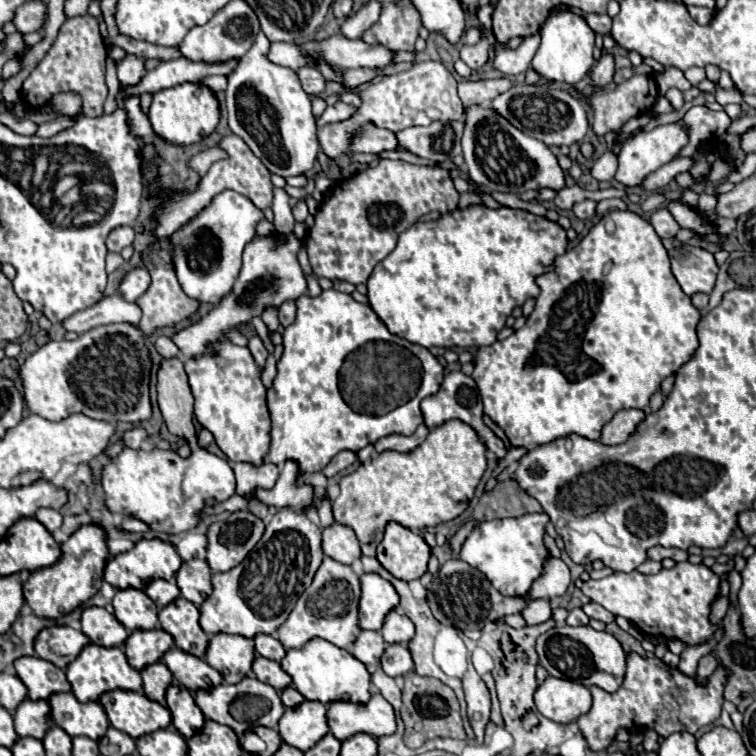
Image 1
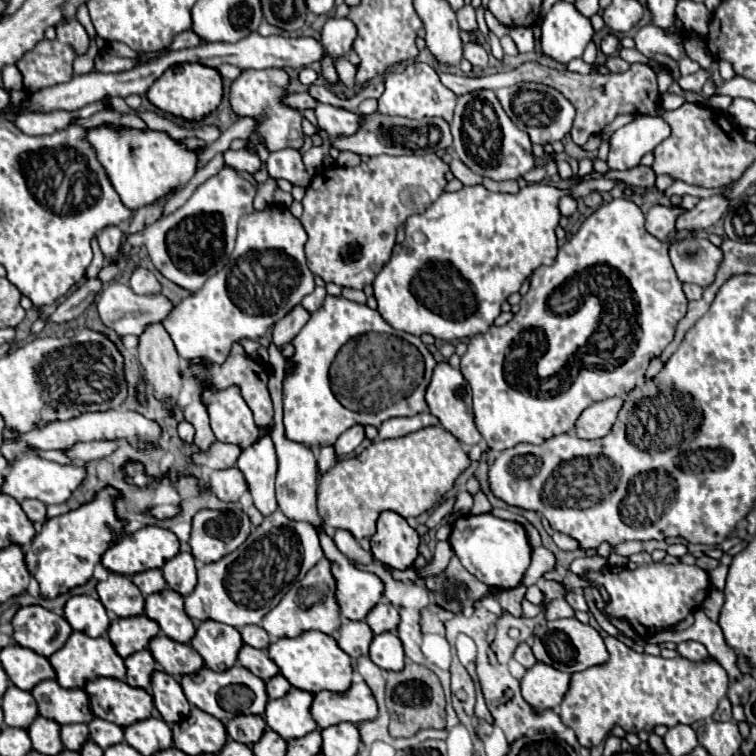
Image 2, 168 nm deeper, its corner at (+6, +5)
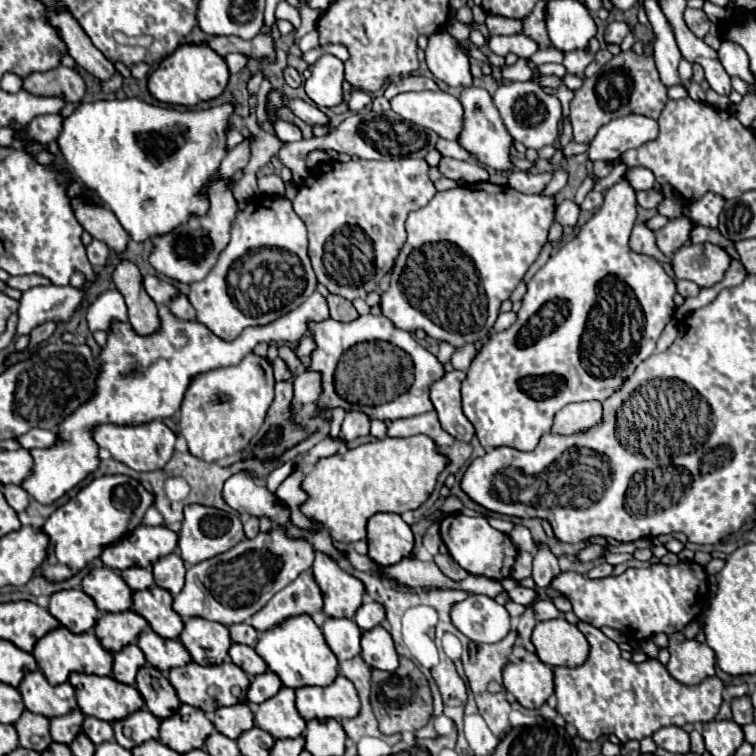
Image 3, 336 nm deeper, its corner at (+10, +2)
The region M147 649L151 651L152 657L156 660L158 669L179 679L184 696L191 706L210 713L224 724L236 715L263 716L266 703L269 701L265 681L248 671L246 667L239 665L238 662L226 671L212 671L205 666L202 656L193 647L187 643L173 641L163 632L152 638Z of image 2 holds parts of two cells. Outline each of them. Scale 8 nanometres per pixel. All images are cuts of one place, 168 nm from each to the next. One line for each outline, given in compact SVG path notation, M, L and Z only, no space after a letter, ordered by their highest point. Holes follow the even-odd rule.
M163 632L152 638L148 645L158 669L180 679L181 675L195 673L205 666L202 656L187 643L173 641Z
M238 662L230 669L219 672L204 666L195 673L181 675L179 682L184 690L184 696L191 706L196 706L198 709L210 713L215 719L223 721L224 724L227 724L229 719L233 719L236 715L263 716L266 703L269 701L265 681L248 671L246 667L239 665Z

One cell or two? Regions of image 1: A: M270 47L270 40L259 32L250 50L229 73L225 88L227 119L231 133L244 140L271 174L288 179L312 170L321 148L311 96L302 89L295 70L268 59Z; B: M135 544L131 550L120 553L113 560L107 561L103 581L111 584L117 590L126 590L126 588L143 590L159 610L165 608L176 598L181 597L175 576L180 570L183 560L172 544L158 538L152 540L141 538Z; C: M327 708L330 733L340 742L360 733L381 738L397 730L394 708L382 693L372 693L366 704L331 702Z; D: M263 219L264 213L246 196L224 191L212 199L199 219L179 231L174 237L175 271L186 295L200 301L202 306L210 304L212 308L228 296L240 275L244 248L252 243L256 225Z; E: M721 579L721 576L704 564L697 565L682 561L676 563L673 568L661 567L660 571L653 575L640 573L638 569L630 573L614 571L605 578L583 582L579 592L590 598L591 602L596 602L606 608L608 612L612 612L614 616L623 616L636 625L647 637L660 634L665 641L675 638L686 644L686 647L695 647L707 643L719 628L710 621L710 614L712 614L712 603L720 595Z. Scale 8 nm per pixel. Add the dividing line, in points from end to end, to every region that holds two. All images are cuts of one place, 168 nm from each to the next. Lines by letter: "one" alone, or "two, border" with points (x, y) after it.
A: one
B: two, border (174, 579), (154, 579), (145, 590)
C: one
D: one
E: one

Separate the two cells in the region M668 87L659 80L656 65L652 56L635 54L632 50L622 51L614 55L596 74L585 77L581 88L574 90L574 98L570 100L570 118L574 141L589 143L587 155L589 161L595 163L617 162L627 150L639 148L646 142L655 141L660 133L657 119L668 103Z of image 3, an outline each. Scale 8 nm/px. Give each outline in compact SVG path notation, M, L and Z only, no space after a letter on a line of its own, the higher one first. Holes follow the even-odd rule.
M632 50L622 51L620 54L614 55L610 62L606 63L596 74L585 77L581 88L574 90L574 98L570 100L570 118L572 123L574 141L577 143L590 143L594 140L595 135L601 126L615 120L629 116L630 114L638 114L657 120L660 117L662 109L668 103L668 87L659 80L656 65L652 56L635 54Z
M638 114L615 118L601 126L589 143L589 161L617 162L627 150L655 141L659 133L658 121L653 118Z

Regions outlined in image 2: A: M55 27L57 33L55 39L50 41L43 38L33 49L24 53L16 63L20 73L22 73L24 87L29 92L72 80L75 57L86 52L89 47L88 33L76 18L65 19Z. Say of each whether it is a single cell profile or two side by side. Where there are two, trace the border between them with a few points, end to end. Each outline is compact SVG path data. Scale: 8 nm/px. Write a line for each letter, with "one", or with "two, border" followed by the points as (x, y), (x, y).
A: one

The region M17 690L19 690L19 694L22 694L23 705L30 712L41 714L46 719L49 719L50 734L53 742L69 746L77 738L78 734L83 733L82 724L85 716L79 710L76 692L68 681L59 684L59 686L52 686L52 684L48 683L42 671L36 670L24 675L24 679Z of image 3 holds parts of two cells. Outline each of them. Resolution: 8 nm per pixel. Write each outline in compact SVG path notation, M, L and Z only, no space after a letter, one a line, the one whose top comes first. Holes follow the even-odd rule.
M39 670L26 673L17 690L22 694L23 705L46 719L66 716L79 709L76 692L68 681L52 686Z
M74 710L66 716L57 716L49 719L50 734L53 742L69 746L77 738L78 734L83 733L82 724L84 720L82 711Z

